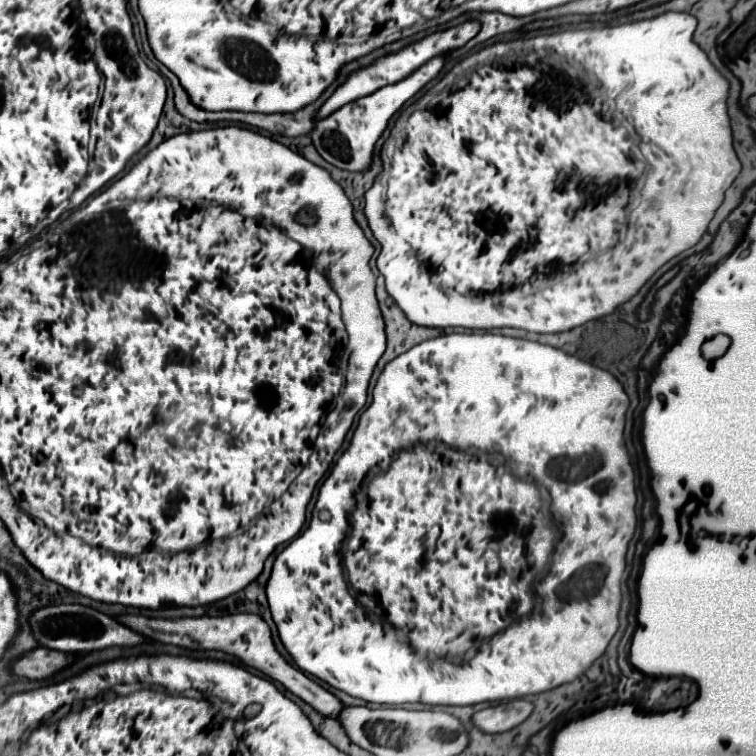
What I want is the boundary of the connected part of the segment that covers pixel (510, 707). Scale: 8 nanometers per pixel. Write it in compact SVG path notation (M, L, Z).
M513 699L475 713L475 725L485 733L503 733L521 725L533 713L533 703L527 699Z

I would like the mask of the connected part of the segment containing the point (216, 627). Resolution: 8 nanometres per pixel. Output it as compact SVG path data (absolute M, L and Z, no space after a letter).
M235 613L235 615L225 615L225 617L179 617L179 619L151 619L151 617L143 617L143 615L117 615L115 621L129 627L131 631L135 631L147 639L159 641L159 643L171 643L171 645L179 645L179 647L187 647L187 649L217 649L217 651L235 655L245 665L255 667L261 673L265 673L267 677L285 685L291 693L301 697L305 703L309 703L313 709L317 709L325 717L337 719L345 707L333 693L329 693L327 689L323 689L321 685L317 685L315 681L305 677L303 671L291 667L277 653L273 639L271 639L271 631L259 615Z

